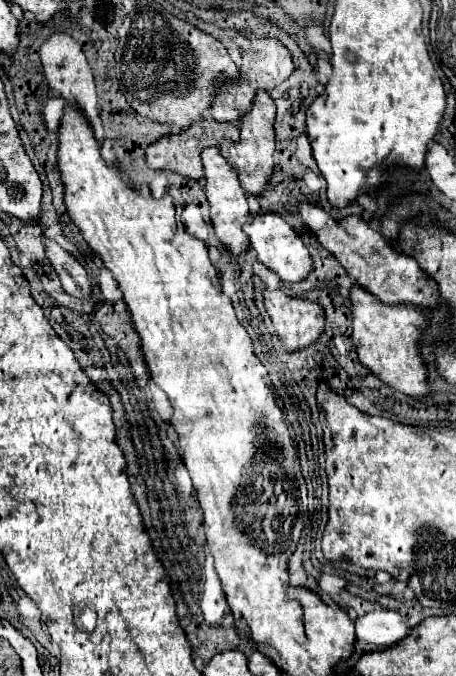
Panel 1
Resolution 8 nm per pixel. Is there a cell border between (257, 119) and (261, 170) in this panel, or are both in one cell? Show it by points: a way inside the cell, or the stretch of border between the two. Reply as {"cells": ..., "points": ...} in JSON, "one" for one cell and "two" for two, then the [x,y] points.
{"cells":"one","points":[[263,169]]}

